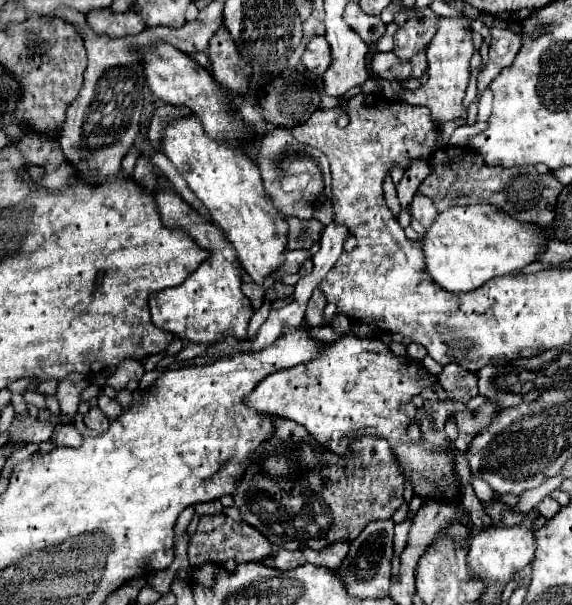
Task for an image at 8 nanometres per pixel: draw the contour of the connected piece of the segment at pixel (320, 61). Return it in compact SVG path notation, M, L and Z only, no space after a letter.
M312 37L306 45L306 51L302 55L302 65L306 71L314 75L324 75L326 67L330 65L330 47L324 37Z

